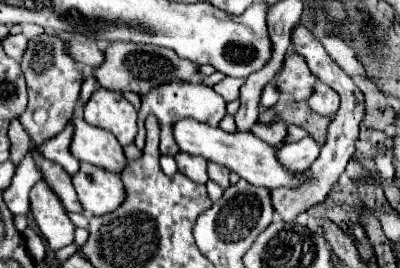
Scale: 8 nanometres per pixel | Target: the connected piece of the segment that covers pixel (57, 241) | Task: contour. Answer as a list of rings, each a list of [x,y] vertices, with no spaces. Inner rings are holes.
[[[42,180],[36,182],[32,186],[32,190],[30,190],[30,212],[32,212],[32,218],[38,224],[42,236],[46,238],[48,248],[52,252],[56,252],[56,250],[60,250],[60,248],[64,248],[64,246],[68,246],[68,244],[74,242],[74,224],[68,220],[66,210],[62,206],[62,202],[58,200],[58,196]]]

